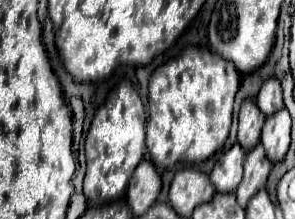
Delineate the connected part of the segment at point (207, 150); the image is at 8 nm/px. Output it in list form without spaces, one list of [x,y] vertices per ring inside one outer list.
[[[189,47],[183,51],[181,57],[155,69],[149,81],[149,117],[147,117],[145,145],[157,169],[169,169],[181,161],[201,163],[223,147],[231,129],[233,99],[239,87],[239,79],[241,75],[235,69],[235,65],[231,65],[231,61],[219,57],[207,47]]]

